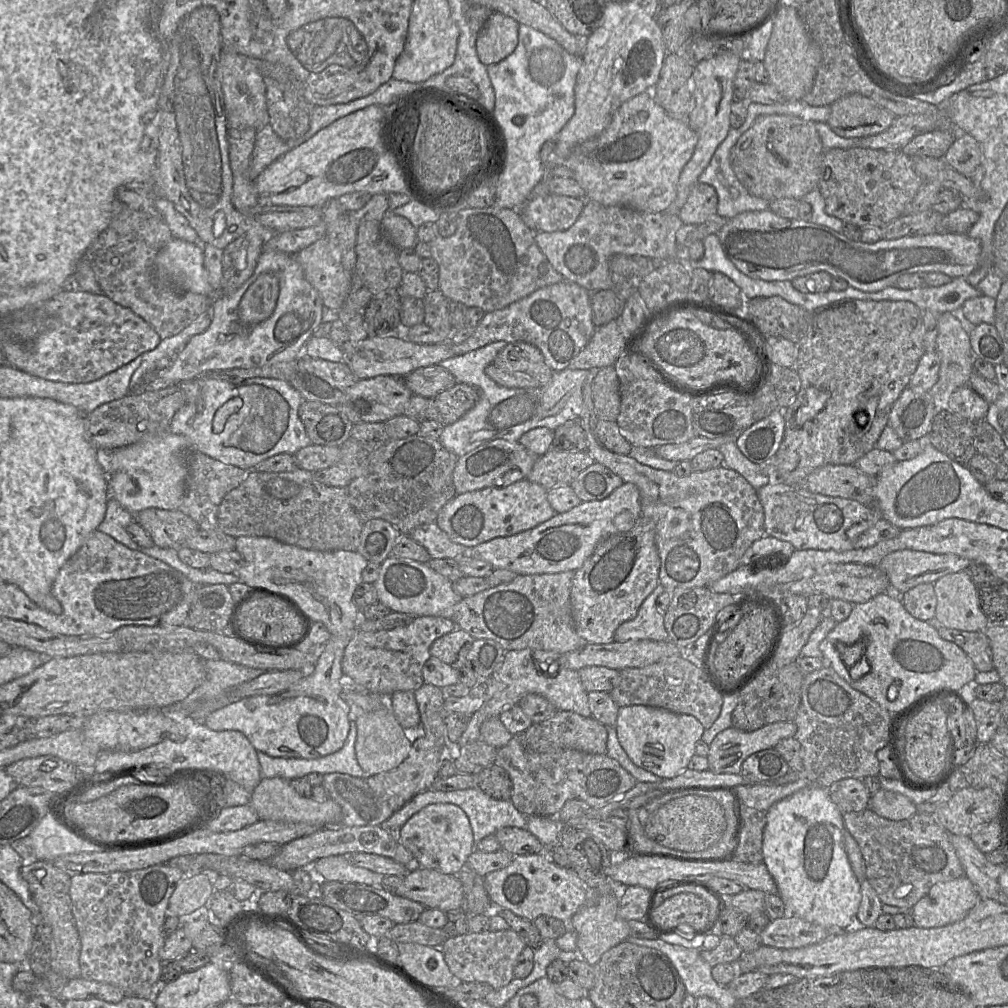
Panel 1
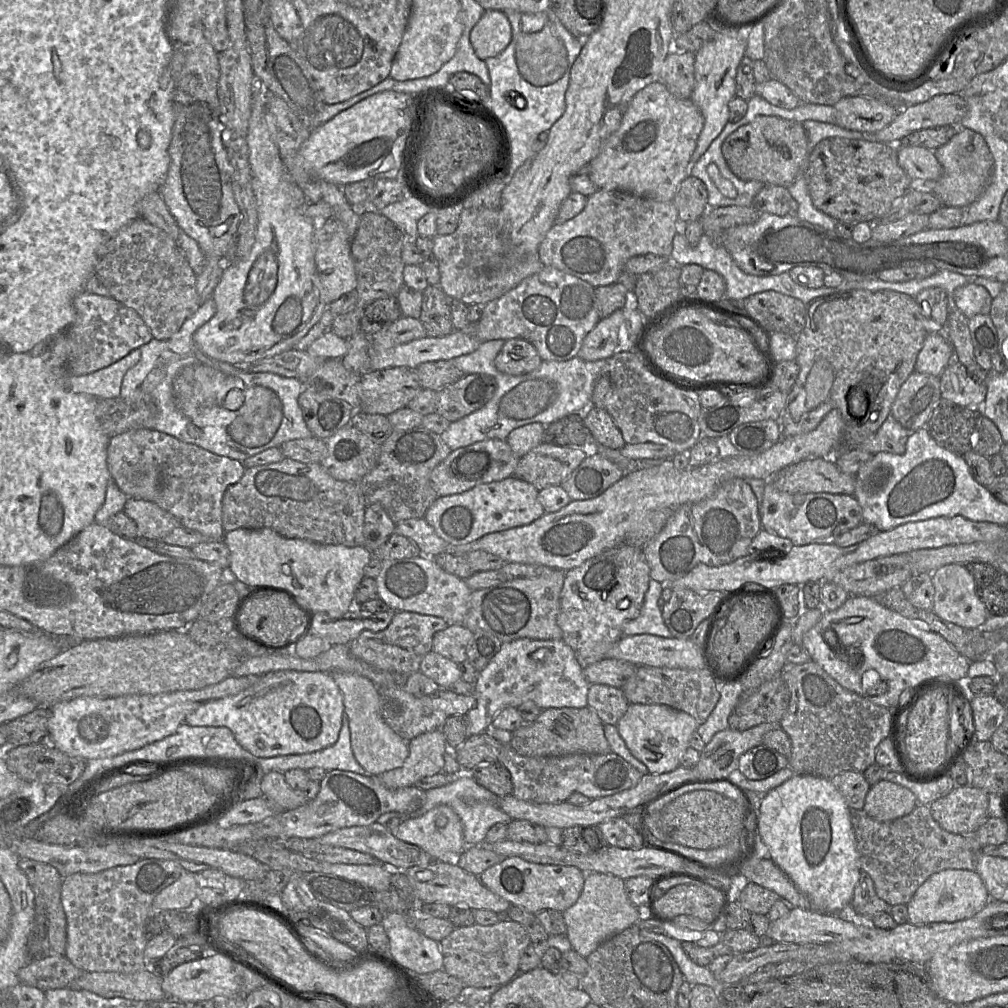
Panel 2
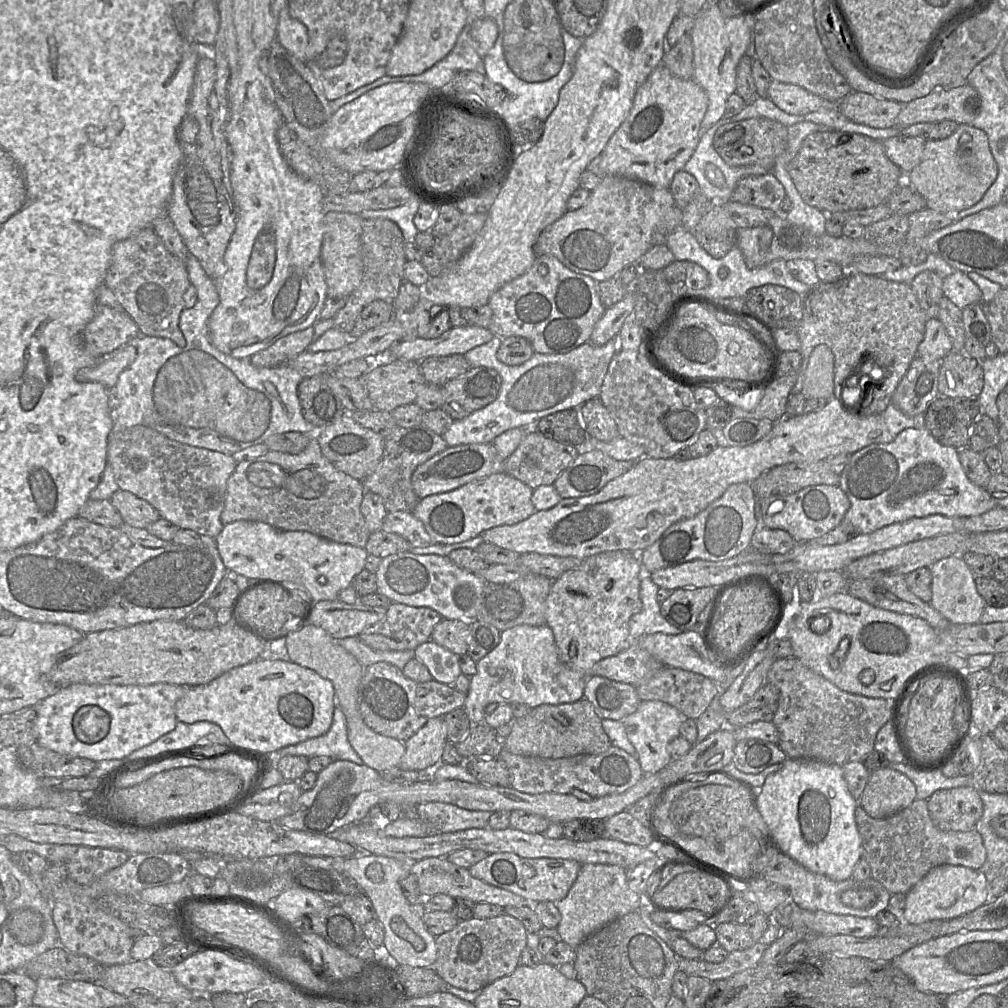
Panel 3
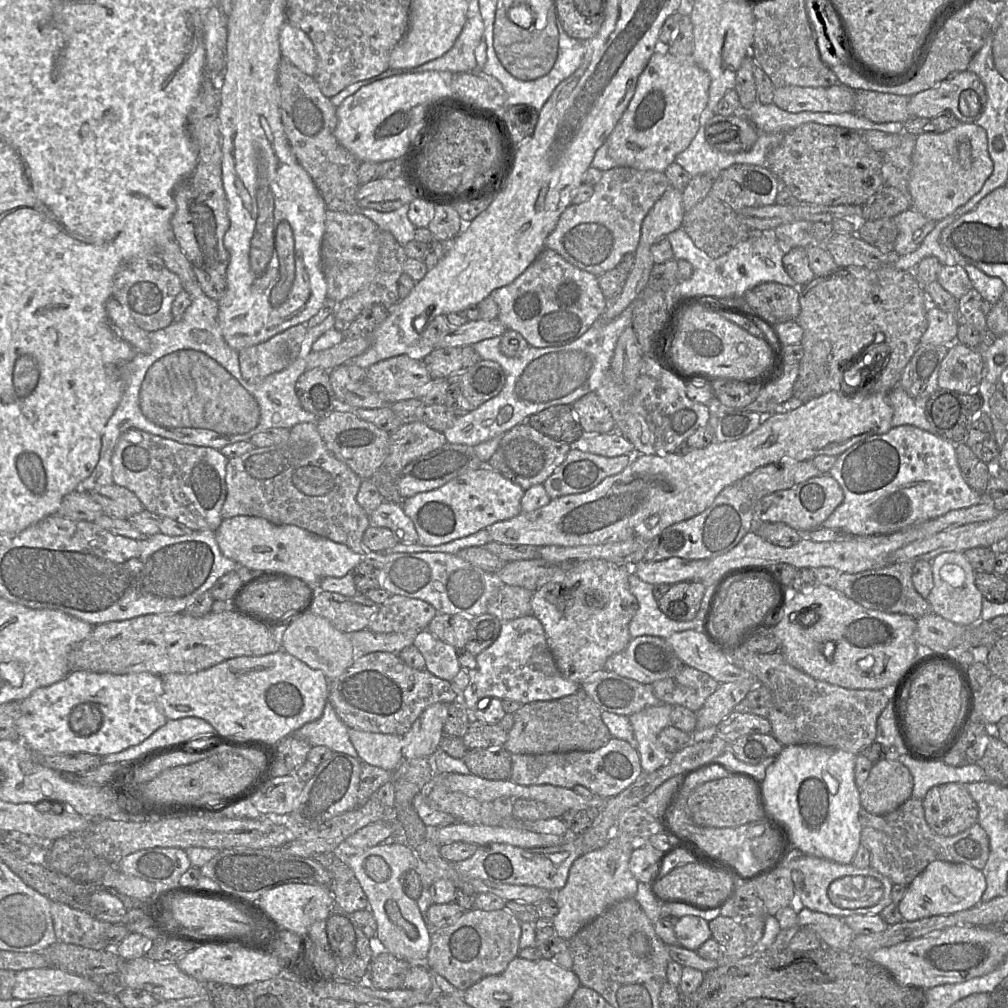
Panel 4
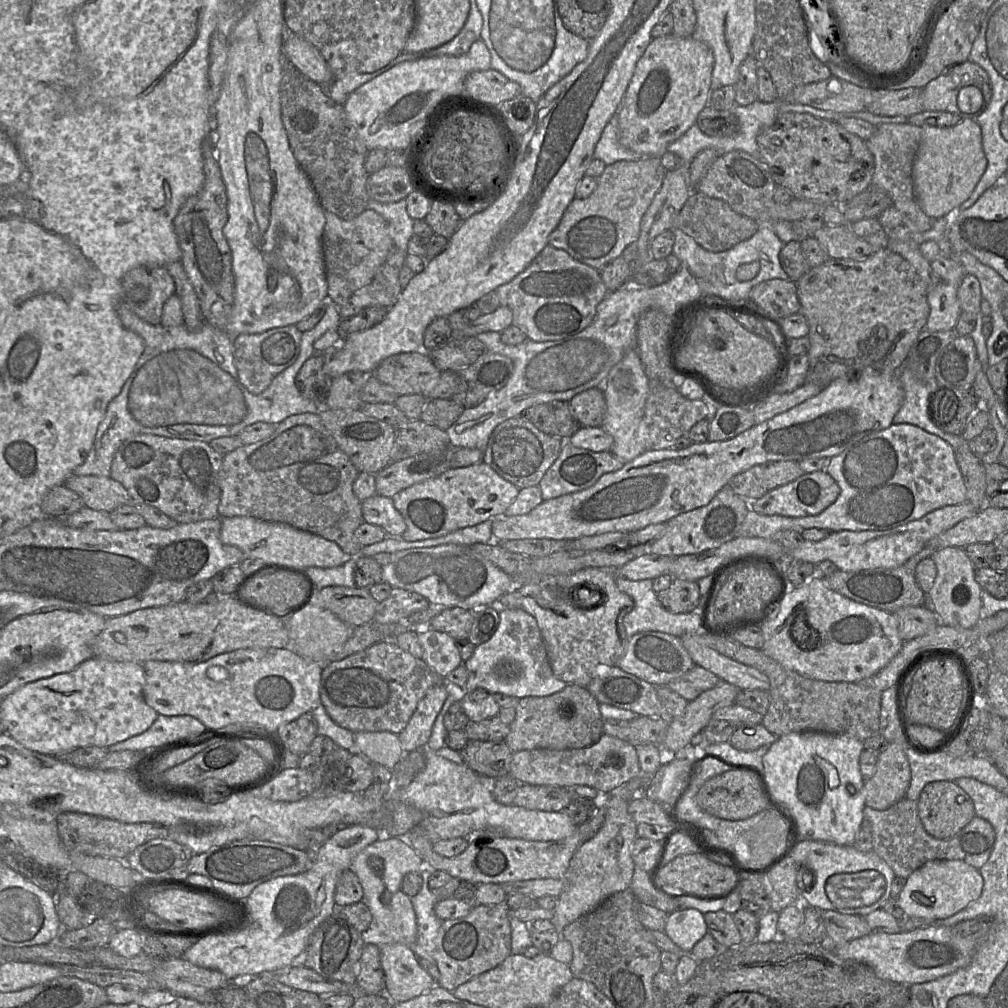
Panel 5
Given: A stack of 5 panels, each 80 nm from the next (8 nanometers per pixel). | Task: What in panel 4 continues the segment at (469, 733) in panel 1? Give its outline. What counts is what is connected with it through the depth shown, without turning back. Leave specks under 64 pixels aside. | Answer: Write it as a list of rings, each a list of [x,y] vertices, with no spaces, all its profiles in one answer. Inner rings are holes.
[[[533,615],[503,621],[499,637],[476,656],[476,662],[476,668],[467,670],[469,683],[463,691],[463,703],[470,714],[485,697],[528,704],[556,700],[580,689],[580,683],[560,673],[547,644],[542,623]]]

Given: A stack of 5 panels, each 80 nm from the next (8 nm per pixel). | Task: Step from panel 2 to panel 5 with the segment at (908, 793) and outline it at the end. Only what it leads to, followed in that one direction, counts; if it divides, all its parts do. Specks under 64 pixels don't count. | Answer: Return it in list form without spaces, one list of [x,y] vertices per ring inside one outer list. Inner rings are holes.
[[[889,743],[886,750],[879,754],[876,770],[871,778],[865,781],[865,805],[876,810],[886,810],[901,799],[905,798],[911,780],[911,770],[902,745]]]

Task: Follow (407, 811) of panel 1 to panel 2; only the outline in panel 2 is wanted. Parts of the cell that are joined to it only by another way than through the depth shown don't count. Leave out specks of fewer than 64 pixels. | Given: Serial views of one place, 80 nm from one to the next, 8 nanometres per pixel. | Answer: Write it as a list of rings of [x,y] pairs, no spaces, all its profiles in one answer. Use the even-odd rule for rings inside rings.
[[[462,767],[458,770],[456,778],[445,786],[426,790],[426,800],[422,807],[408,813],[401,814],[399,812],[388,812],[382,814],[377,823],[386,826],[386,823],[391,818],[399,818],[402,821],[411,818],[417,818],[437,805],[447,805],[451,807],[460,817],[463,825],[463,835],[466,847],[473,847],[483,844],[488,830],[495,824],[508,824],[512,819],[500,808],[499,797],[484,787],[480,786],[471,776],[470,770],[465,770]]]

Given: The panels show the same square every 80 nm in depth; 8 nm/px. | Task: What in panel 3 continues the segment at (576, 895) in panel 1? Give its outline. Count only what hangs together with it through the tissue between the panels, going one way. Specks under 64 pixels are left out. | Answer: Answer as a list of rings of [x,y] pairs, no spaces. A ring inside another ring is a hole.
[[[492,853],[471,866],[468,871],[476,879],[508,890],[522,897],[528,904],[564,899],[573,886],[581,865],[574,860],[552,858],[524,858],[514,853]]]

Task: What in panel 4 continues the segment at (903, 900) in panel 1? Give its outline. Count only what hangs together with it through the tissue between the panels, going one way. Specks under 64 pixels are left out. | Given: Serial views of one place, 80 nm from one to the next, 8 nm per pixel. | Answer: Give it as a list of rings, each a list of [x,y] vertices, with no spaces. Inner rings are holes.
[[[910,798],[885,815],[874,815],[861,807],[859,822],[860,845],[870,852],[870,867],[889,878],[893,884],[907,887],[932,861],[964,863],[982,870],[988,860],[989,838],[978,822],[954,836],[938,835],[927,824],[920,799]]]

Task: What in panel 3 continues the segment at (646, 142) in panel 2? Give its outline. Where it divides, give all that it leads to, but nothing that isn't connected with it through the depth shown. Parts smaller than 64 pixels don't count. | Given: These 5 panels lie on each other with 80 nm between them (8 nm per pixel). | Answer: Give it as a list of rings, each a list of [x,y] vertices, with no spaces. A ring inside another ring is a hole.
[[[659,65],[638,88],[629,115],[601,153],[604,176],[622,176],[670,188],[674,175],[684,169],[696,150],[707,108],[707,93],[694,79],[680,79],[665,65]]]

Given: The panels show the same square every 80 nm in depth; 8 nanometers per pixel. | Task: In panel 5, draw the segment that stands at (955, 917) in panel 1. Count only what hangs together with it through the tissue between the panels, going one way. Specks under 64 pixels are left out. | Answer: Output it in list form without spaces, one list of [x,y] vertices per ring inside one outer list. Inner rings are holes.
[[[930,860],[907,879],[897,897],[907,918],[934,923],[948,918],[975,902],[982,894],[983,878],[978,869],[961,860]]]

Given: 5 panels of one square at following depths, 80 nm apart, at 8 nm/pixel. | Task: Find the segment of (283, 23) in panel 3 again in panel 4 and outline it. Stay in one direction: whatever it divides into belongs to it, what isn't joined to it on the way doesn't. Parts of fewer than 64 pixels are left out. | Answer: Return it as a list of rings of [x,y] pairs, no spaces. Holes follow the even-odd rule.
[[[286,21],[281,28],[279,43],[283,59],[288,59],[309,76],[315,74],[318,56],[312,41],[304,31]]]

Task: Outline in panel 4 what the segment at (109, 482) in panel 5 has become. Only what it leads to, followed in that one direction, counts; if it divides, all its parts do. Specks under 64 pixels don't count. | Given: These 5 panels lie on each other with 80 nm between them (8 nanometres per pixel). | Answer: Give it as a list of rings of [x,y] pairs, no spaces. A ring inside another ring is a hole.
[[[115,483],[95,488],[89,495],[102,507],[104,514],[121,520],[127,521],[145,509],[132,491]]]

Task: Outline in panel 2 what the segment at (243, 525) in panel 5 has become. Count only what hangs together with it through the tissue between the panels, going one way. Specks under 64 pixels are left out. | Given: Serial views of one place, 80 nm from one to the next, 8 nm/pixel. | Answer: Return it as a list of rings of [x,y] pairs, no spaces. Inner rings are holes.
[[[271,528],[236,529],[226,532],[223,542],[230,551],[229,569],[249,587],[267,587],[292,594],[313,615],[323,612],[339,619],[354,612],[357,586],[372,558],[364,546],[320,544],[286,538]]]

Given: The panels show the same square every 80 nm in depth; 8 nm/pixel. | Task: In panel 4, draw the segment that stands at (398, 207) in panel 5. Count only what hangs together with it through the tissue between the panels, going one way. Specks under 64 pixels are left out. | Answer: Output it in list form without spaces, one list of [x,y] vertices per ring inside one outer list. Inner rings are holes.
[[[404,204],[396,210],[390,212],[380,212],[371,208],[358,208],[357,212],[352,213],[360,213],[364,216],[371,219],[380,230],[385,230],[390,232],[397,242],[404,247],[409,241],[414,239],[414,232],[416,227],[412,224],[412,222],[408,218],[408,210],[409,204]]]

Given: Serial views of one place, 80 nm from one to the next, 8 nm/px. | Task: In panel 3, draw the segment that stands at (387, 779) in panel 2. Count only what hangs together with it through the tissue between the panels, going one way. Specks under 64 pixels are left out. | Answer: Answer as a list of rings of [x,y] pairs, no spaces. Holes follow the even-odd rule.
[[[444,717],[429,719],[404,743],[405,753],[399,768],[404,771],[422,771],[442,760],[447,742],[447,728]]]

